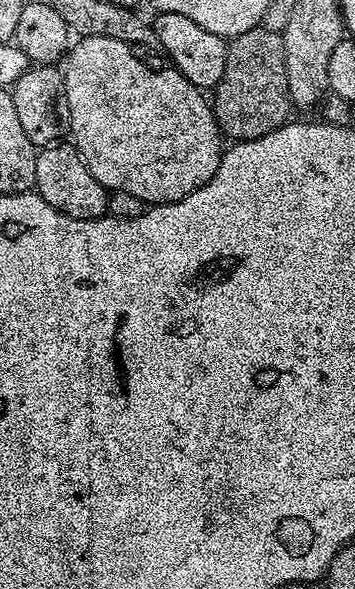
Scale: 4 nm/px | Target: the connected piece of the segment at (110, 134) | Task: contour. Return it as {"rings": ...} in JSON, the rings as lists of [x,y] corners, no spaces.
{"rings":[[[81,37],[70,46],[63,69],[65,95],[69,99],[69,119],[71,120],[69,137],[75,148],[78,149],[79,154],[83,156],[83,162],[89,167],[93,179],[97,179],[97,183],[101,183],[104,189],[108,191],[117,189],[129,191],[129,195],[137,195],[137,199],[147,202],[148,206],[172,205],[174,201],[180,201],[189,195],[193,195],[193,191],[205,187],[209,183],[209,179],[213,179],[213,175],[217,175],[219,164],[223,161],[225,137],[215,118],[212,102],[208,98],[207,101],[203,98],[206,97],[204,90],[199,89],[193,83],[189,83],[189,79],[185,79],[185,75],[181,75],[173,67],[154,69],[153,66],[146,65],[138,55],[140,56],[132,46],[121,43],[117,39]]]}

